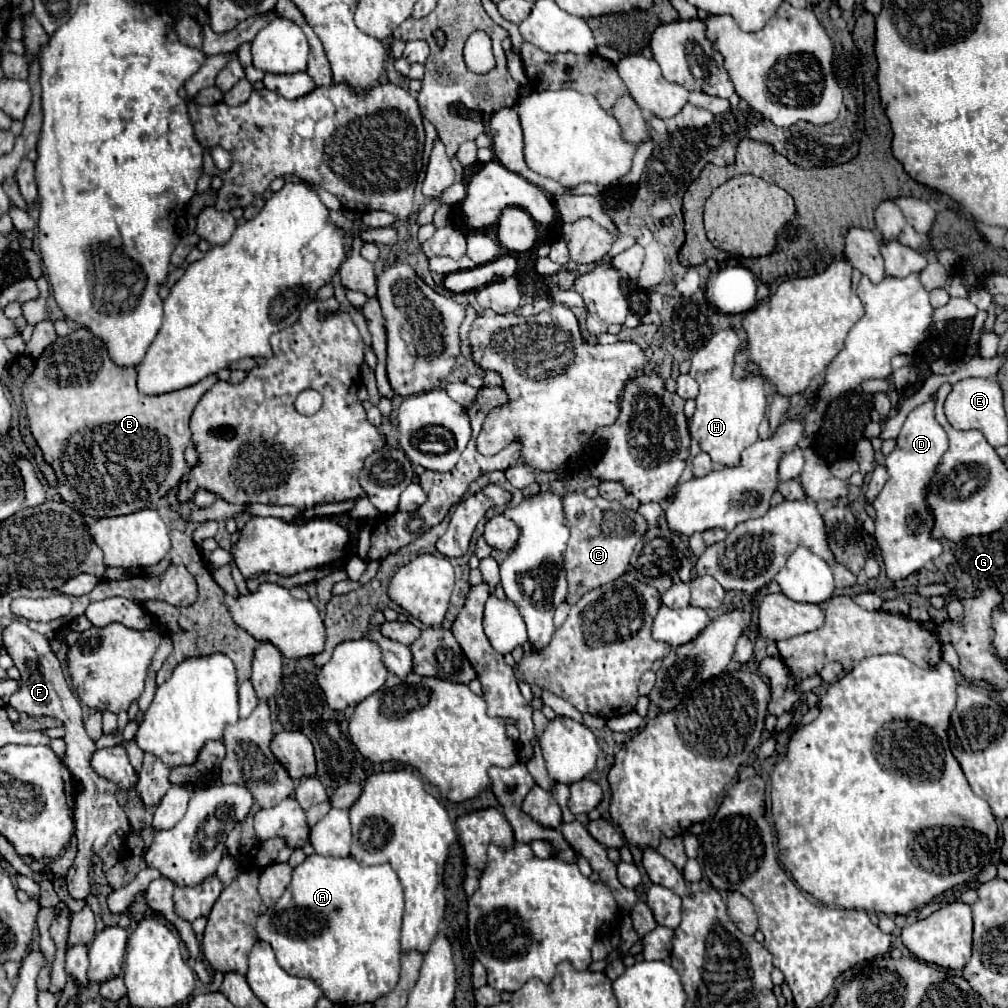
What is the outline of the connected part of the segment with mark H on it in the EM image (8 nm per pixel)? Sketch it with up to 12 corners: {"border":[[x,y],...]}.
{"border":[[719,331],[691,357],[691,437],[737,465],[757,441],[767,381],[733,377],[745,343]]}

